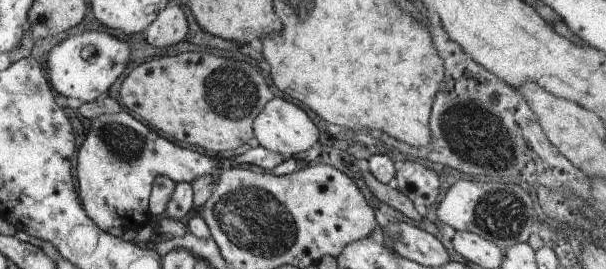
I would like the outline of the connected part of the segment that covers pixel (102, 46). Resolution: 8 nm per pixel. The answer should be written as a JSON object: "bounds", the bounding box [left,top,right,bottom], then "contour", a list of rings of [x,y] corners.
{"bounds":[47,31,129,103],"contour":[[[85,31],[70,36],[51,49],[47,59],[47,71],[50,71],[51,83],[59,91],[63,100],[75,97],[83,103],[95,101],[103,95],[125,71],[129,61],[129,47],[118,37],[106,31]]]}

